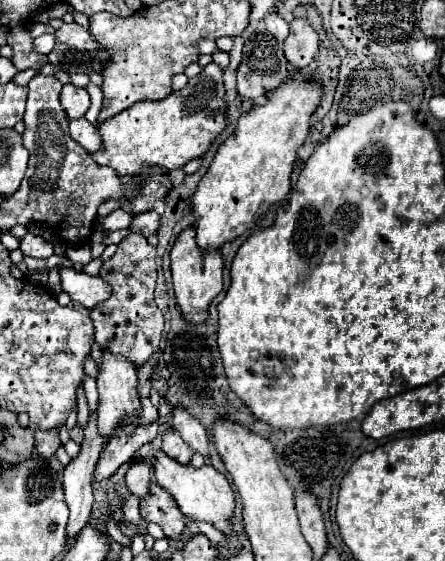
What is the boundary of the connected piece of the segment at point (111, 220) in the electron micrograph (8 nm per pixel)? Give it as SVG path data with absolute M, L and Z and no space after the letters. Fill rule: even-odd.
M117 208L115 212L111 212L105 218L97 218L95 220L95 228L103 230L103 232L111 232L111 230L121 230L127 228L127 224L131 222L131 214L123 208Z

